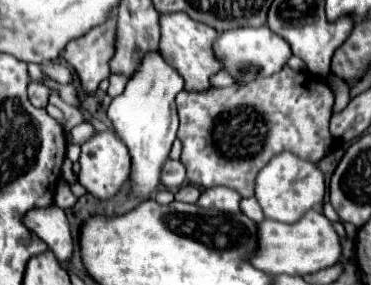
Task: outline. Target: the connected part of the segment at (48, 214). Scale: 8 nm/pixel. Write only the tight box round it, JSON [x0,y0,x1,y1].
[24,204,72,260]

